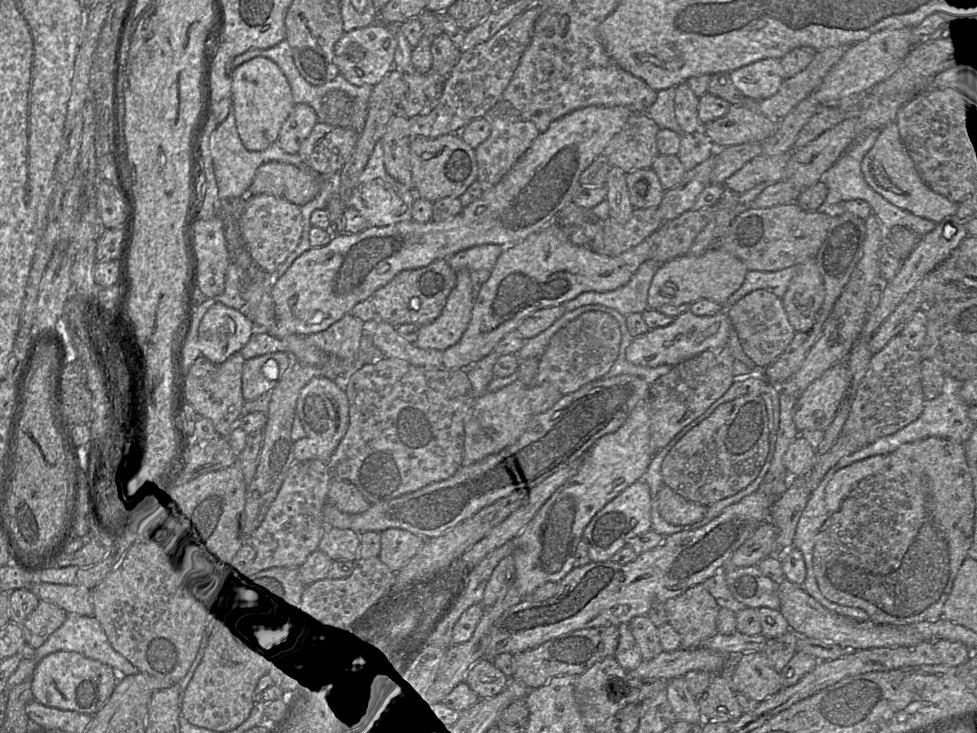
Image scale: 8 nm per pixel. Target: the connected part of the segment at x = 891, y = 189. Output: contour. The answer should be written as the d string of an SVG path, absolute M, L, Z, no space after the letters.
M895 121L881 128L873 146L861 162L866 183L893 205L918 217L939 223L957 213L958 204L933 191L921 178L900 136Z

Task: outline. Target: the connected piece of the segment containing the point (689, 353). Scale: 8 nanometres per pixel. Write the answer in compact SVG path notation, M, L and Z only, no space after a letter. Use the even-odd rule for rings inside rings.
M689 309L670 325L649 330L634 338L625 351L626 360L644 367L676 366L706 350L718 350L727 346L731 326L731 320L724 309L713 316L697 316Z

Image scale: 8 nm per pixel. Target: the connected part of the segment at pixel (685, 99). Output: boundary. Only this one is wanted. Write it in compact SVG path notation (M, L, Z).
M687 82L675 88L675 116L684 133L701 130L702 123L698 117L700 97L696 96Z

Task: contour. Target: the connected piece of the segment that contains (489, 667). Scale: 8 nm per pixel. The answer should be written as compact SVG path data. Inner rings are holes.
M480 659L468 671L465 682L479 698L489 698L505 688L508 678L494 666L494 662Z

